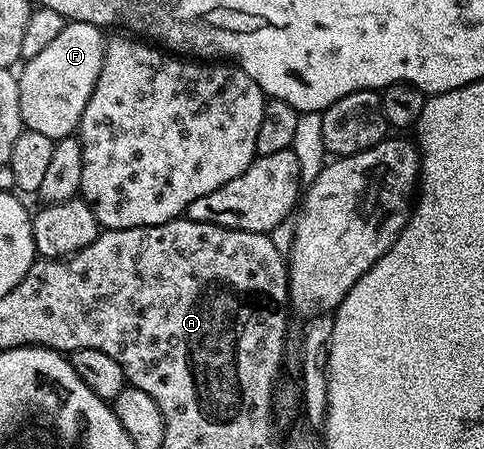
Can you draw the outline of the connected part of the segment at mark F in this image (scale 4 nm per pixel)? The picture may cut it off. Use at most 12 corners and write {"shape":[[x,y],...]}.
{"shape":[[70,21],[21,66],[23,126],[75,132],[105,53],[103,30]]}

